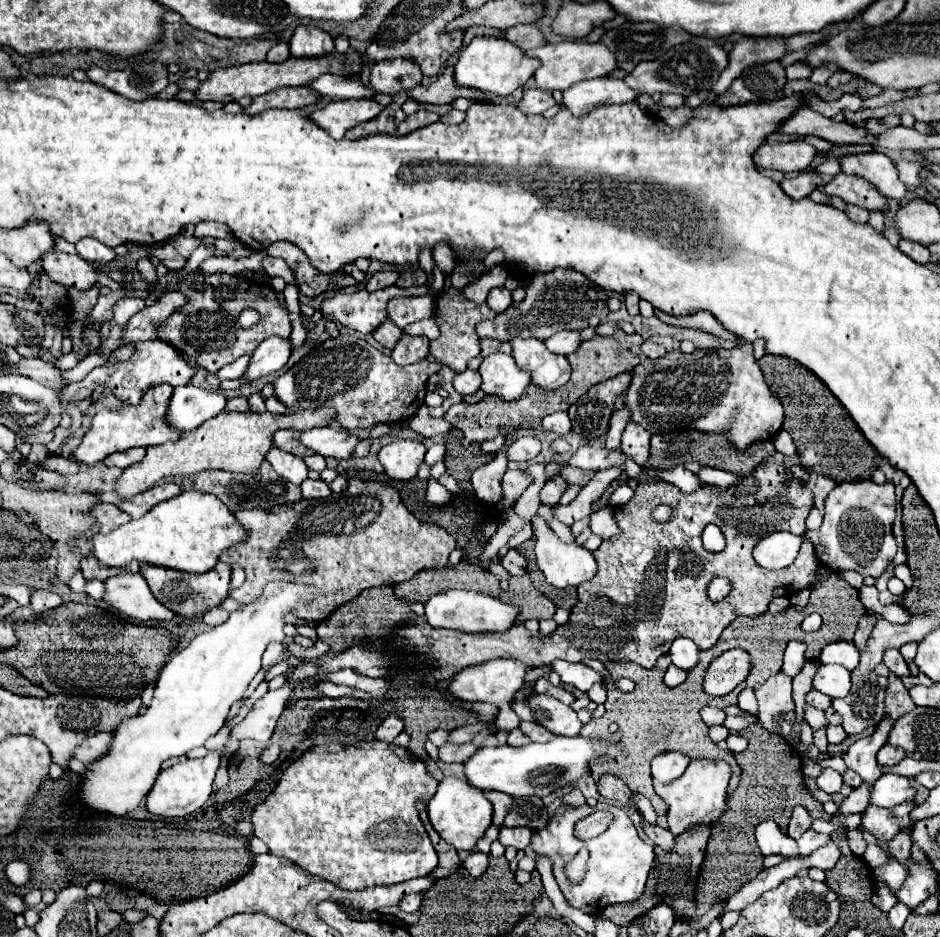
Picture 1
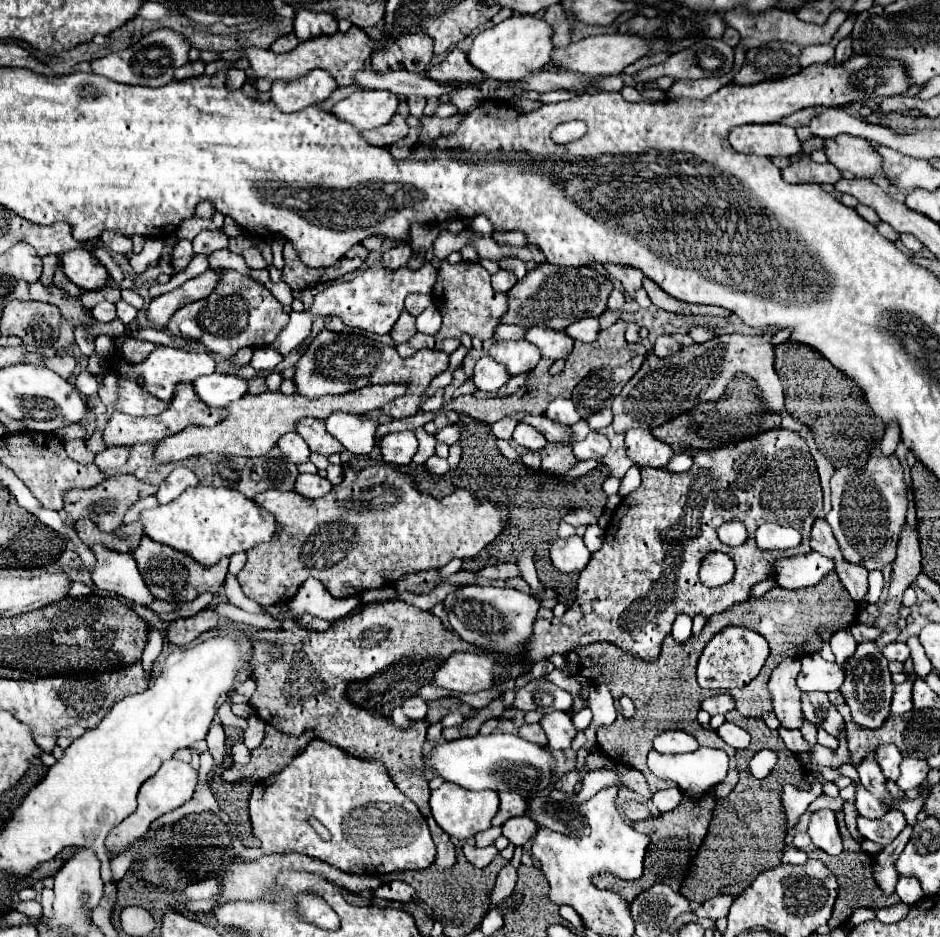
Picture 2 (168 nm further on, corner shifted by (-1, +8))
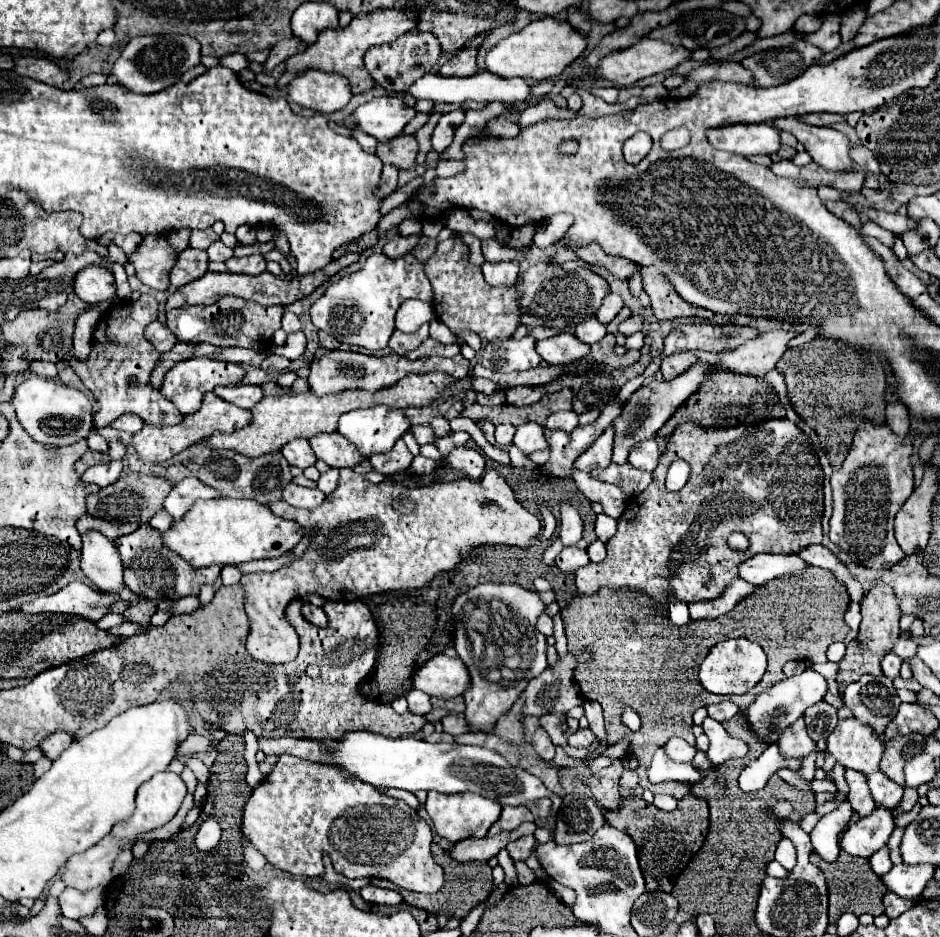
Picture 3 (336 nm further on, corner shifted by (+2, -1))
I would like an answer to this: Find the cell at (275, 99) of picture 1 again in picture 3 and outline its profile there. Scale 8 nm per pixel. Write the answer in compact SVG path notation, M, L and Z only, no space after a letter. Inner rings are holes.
M308 70L304 76L294 78L288 88L290 100L302 108L312 108L320 114L342 110L354 96L348 80L340 74Z

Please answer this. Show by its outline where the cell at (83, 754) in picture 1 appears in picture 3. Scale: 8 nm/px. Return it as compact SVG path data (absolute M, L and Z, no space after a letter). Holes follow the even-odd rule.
M54 732L48 738L44 738L44 742L38 748L48 760L56 760L70 744L72 744L72 738L66 732Z

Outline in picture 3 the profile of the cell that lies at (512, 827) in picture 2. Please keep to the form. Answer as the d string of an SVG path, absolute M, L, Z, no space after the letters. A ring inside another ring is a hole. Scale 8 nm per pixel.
M530 834L530 836L522 836L514 842L510 842L506 850L514 860L526 860L534 852L534 844L536 844L536 838Z

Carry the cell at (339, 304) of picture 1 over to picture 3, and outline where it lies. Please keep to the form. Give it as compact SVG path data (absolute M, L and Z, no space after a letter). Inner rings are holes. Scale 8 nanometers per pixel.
M412 252L400 258L370 254L362 270L330 282L330 288L324 292L324 296L312 304L310 314L316 315L311 318L318 329L334 334L338 342L356 344L368 350L382 350L388 346L388 340L394 332L394 316L400 304L408 298L432 300L432 296L434 294L424 272L424 264Z

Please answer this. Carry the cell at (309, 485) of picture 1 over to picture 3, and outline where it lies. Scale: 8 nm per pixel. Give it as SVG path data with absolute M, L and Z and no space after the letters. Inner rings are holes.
M288 484L282 494L282 500L296 508L316 508L324 502L324 498L326 496L318 488L302 488L296 484Z

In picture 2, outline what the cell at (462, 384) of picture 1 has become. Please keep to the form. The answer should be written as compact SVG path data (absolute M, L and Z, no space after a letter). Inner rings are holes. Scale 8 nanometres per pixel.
M483 355L477 361L473 377L471 377L475 387L481 391L497 391L507 379L509 379L509 373L505 371L505 367L495 363L489 355Z

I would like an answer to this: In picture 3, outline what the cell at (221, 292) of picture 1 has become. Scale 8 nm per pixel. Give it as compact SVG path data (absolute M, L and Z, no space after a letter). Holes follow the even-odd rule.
M224 296L212 306L180 306L168 310L168 328L180 342L186 344L214 344L214 346L236 346L252 350L270 350L274 346L272 334L280 328L282 306L260 306L236 296Z

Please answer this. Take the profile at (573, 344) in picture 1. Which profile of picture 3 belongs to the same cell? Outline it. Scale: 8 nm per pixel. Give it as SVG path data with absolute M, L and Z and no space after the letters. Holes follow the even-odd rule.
M590 318L588 322L580 322L580 326L576 326L576 336L586 344L596 344L606 334L608 334L608 326L600 324L596 318Z

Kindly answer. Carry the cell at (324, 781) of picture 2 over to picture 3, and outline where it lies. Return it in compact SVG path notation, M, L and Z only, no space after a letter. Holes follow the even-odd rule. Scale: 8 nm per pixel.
M282 754L272 772L262 780L258 788L254 788L244 808L242 828L272 866L290 874L310 878L322 876L324 862L320 858L328 854L334 870L346 878L386 878L398 888L424 894L434 894L444 882L442 868L432 860L430 854L430 826L418 816L416 810L412 810L402 800L388 798L370 784L344 778L340 770L318 766L296 756Z

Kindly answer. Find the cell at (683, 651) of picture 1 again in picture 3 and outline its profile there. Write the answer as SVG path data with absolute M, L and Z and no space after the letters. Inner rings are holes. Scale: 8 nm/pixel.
M668 592L670 596L670 606L668 606L668 612L670 612L670 618L676 626L686 626L688 620L690 620L690 614L688 614L688 604L686 602L680 602L680 598L674 598L672 592Z

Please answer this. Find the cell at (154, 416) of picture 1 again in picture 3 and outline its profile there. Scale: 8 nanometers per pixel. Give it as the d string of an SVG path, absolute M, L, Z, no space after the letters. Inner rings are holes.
M208 392L204 396L202 408L196 414L190 414L184 418L184 422L176 424L176 426L150 426L146 424L138 434L134 434L134 448L138 452L138 458L144 462L164 462L176 454L180 454L182 450L186 450L192 444L202 442L204 438L212 436L214 432L234 432L242 426L246 426L252 420L250 410L244 408L236 408L230 402L224 402L220 396L216 396L214 392Z

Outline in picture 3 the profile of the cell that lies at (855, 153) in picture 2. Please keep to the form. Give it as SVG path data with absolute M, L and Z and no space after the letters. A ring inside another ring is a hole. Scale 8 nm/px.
M794 116L776 118L774 128L794 134L796 140L804 144L804 148L812 156L812 160L816 164L820 164L822 168L836 170L836 172L854 168L854 162L848 154L850 140L842 132L838 132L834 128L804 124L802 120L798 120Z

